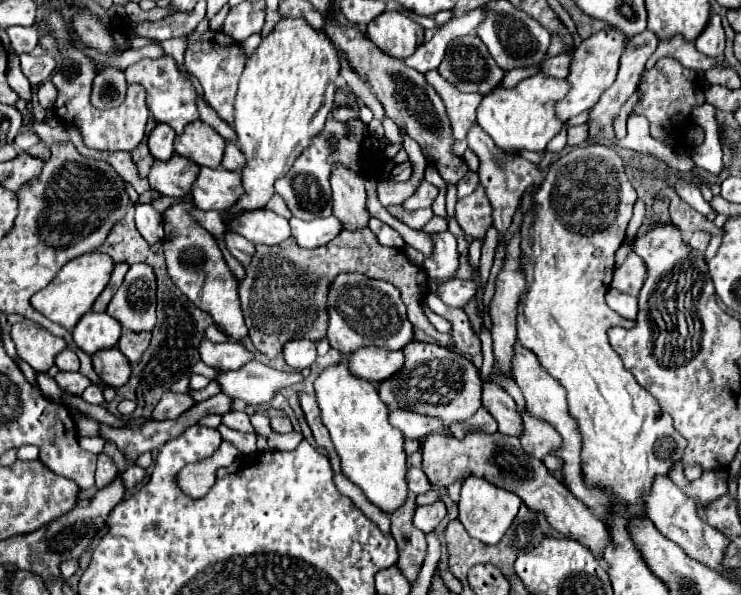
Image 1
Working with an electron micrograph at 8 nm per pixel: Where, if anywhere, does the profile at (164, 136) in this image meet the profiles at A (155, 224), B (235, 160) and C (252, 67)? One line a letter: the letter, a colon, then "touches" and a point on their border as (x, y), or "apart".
A: apart
B: apart
C: apart

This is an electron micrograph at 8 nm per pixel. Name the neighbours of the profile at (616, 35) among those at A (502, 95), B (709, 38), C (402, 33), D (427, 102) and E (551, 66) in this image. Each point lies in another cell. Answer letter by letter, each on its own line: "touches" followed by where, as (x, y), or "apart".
A: touches (562, 99)
B: apart
C: apart
D: apart
E: touches (570, 65)

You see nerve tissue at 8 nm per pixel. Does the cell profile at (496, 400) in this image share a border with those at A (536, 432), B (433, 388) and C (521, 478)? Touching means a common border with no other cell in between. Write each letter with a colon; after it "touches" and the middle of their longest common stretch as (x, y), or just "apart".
A: touches (523, 425)
B: touches (481, 392)
C: touches (507, 434)

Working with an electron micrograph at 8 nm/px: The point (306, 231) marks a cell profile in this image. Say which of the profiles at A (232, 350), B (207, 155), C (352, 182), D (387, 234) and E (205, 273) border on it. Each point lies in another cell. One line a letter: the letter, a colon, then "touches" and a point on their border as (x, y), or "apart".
A: apart
B: apart
C: touches (339, 219)
D: apart
E: apart

